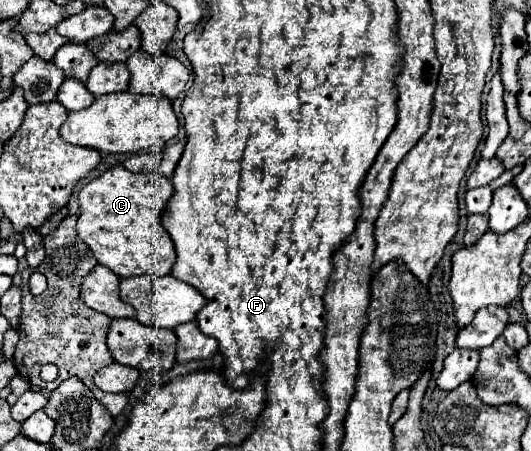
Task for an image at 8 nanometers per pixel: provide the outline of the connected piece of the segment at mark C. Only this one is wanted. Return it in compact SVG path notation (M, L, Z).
M115 166L81 188L77 234L89 246L99 264L107 266L119 278L141 274L165 276L175 264L175 246L161 224L161 214L173 192L175 188L171 180L161 174L133 174L123 166Z

